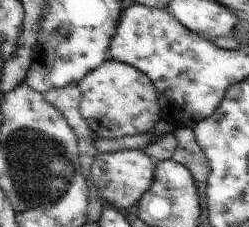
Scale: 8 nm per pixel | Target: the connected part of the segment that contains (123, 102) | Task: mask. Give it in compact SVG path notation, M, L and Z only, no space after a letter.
M107 61L78 83L83 99L79 109L95 138L122 138L147 133L161 116L155 84L139 69L120 61Z

